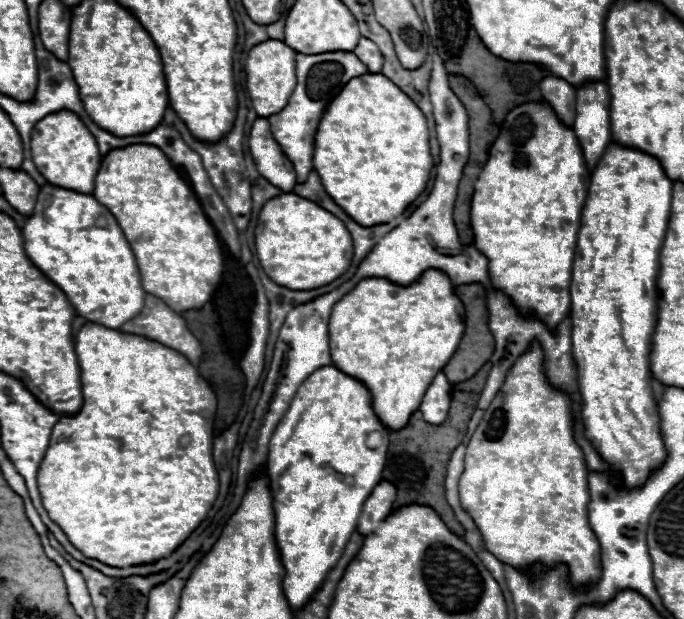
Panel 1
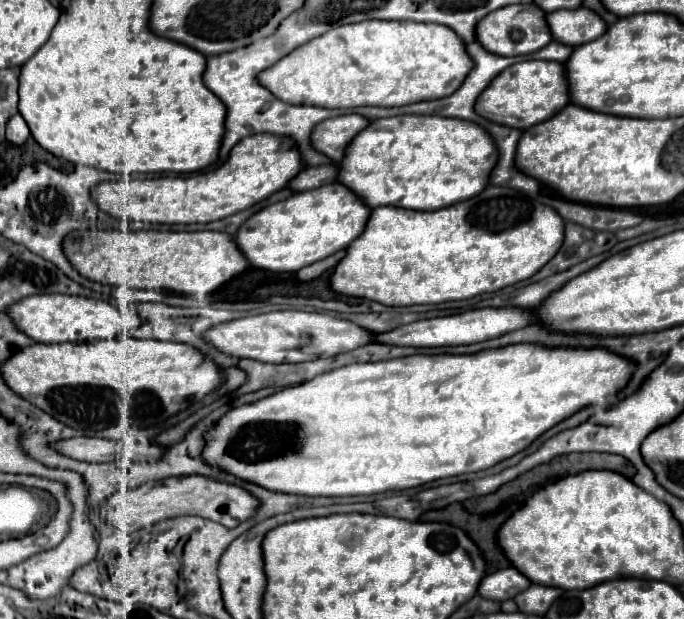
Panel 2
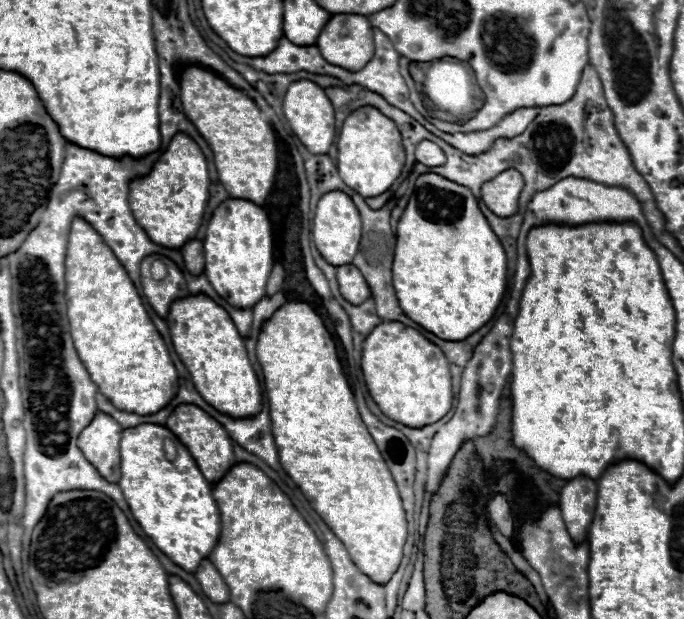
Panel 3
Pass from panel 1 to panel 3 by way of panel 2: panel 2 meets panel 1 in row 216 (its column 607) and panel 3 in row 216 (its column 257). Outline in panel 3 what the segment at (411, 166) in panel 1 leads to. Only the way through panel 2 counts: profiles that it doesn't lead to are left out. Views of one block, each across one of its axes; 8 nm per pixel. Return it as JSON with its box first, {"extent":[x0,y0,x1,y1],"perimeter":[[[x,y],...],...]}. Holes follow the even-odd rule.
{"extent":[394,174,506,340],"perimeter":[[[438,174],[420,176],[416,192],[398,222],[396,240],[394,290],[400,308],[410,320],[442,340],[466,340],[494,316],[506,292],[506,252],[466,186],[444,180]]]}

